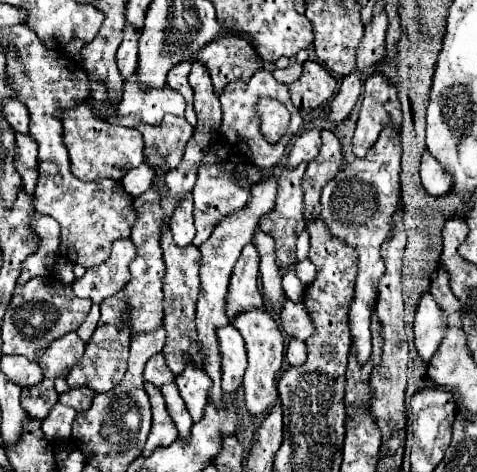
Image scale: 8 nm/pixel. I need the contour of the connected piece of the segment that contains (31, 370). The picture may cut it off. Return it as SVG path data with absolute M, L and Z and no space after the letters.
M2 356L2 372L22 388L34 386L44 378L40 366L24 356Z

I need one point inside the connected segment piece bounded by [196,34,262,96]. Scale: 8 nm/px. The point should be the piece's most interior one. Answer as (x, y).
(232, 57)

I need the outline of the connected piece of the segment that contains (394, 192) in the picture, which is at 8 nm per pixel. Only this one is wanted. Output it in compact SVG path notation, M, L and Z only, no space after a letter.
M386 126L380 132L376 146L372 146L372 150L368 150L364 158L356 158L352 164L344 166L338 176L330 180L322 190L320 218L324 218L334 236L342 238L360 254L354 300L350 304L350 332L360 364L364 364L372 352L370 314L378 298L378 282L384 274L380 246L384 244L384 238L392 234L392 214L400 204L400 154L400 130L396 130L394 126Z

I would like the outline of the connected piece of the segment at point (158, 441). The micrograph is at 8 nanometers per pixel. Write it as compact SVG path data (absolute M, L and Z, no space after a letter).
M144 382L144 388L146 388L148 396L150 396L152 427L142 456L150 456L156 448L172 444L178 438L178 430L176 430L172 418L166 412L166 402L164 402L164 398L160 394L160 388L152 386L150 382Z

